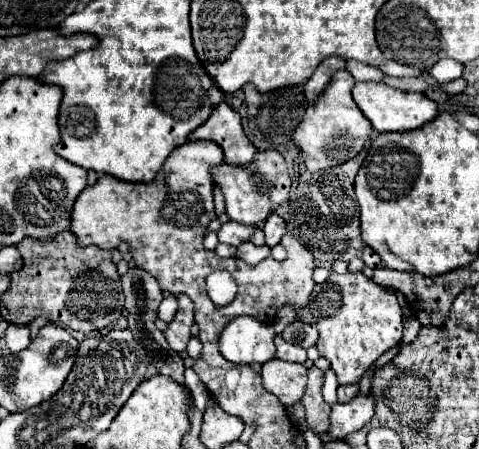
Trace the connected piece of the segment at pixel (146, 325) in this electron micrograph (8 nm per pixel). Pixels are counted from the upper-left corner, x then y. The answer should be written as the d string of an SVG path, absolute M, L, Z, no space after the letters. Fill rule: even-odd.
M131 267L123 277L121 277L121 283L123 283L123 293L125 293L125 309L129 311L127 315L127 321L129 321L129 331L133 333L133 337L143 345L143 349L147 351L147 359L149 359L149 353L151 353L151 359L157 367L157 371L161 375L169 375L171 379L175 379L177 383L183 383L183 359L179 357L179 353L175 353L165 335L155 327L155 319L157 319L157 307L163 299L161 295L161 287L157 283L157 279L153 275L149 275L147 271L139 269L139 267Z

